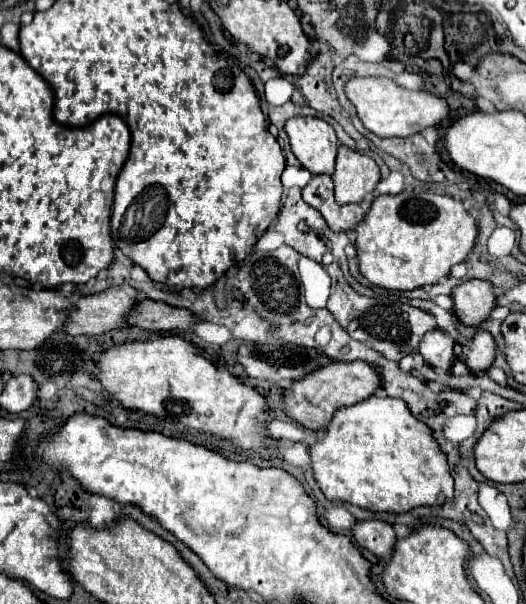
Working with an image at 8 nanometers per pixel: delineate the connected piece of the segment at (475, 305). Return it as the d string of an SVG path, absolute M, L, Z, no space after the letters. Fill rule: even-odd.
M466 280L452 290L454 314L462 324L478 326L490 316L490 310L496 304L492 288L494 286L488 280Z

